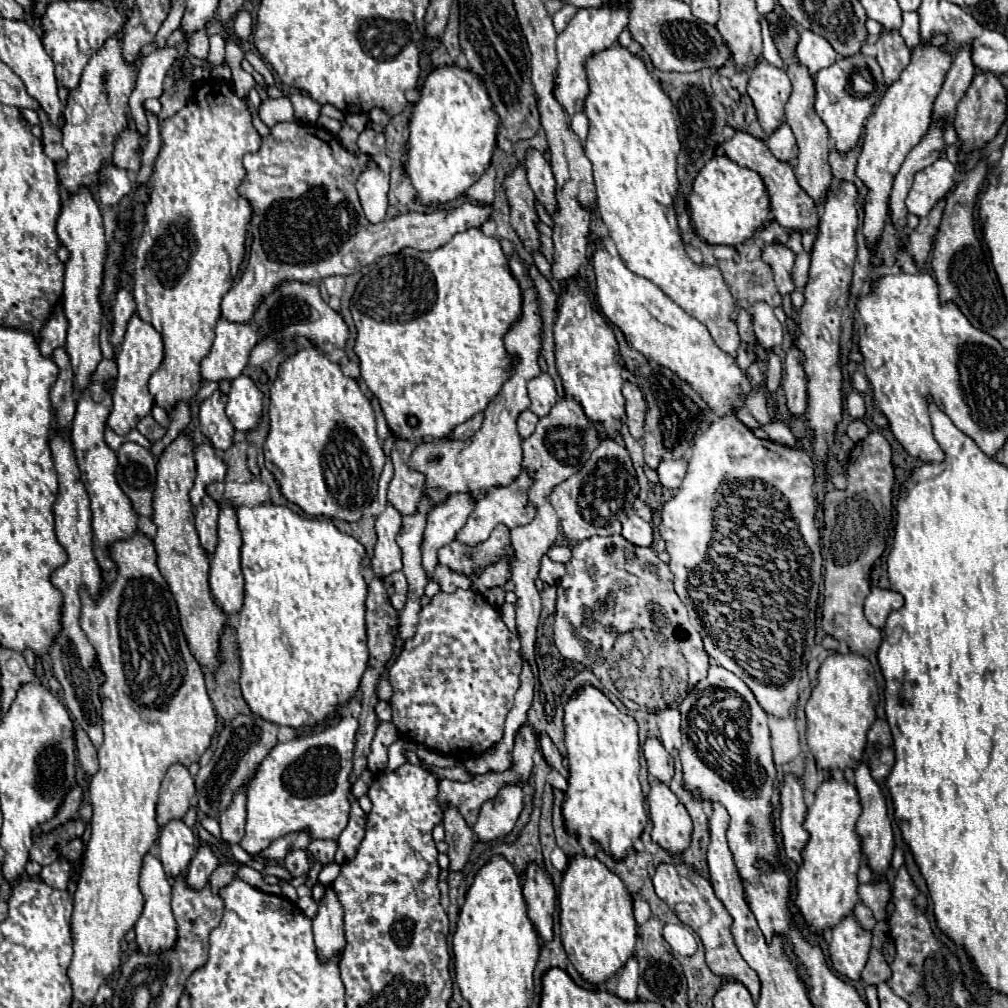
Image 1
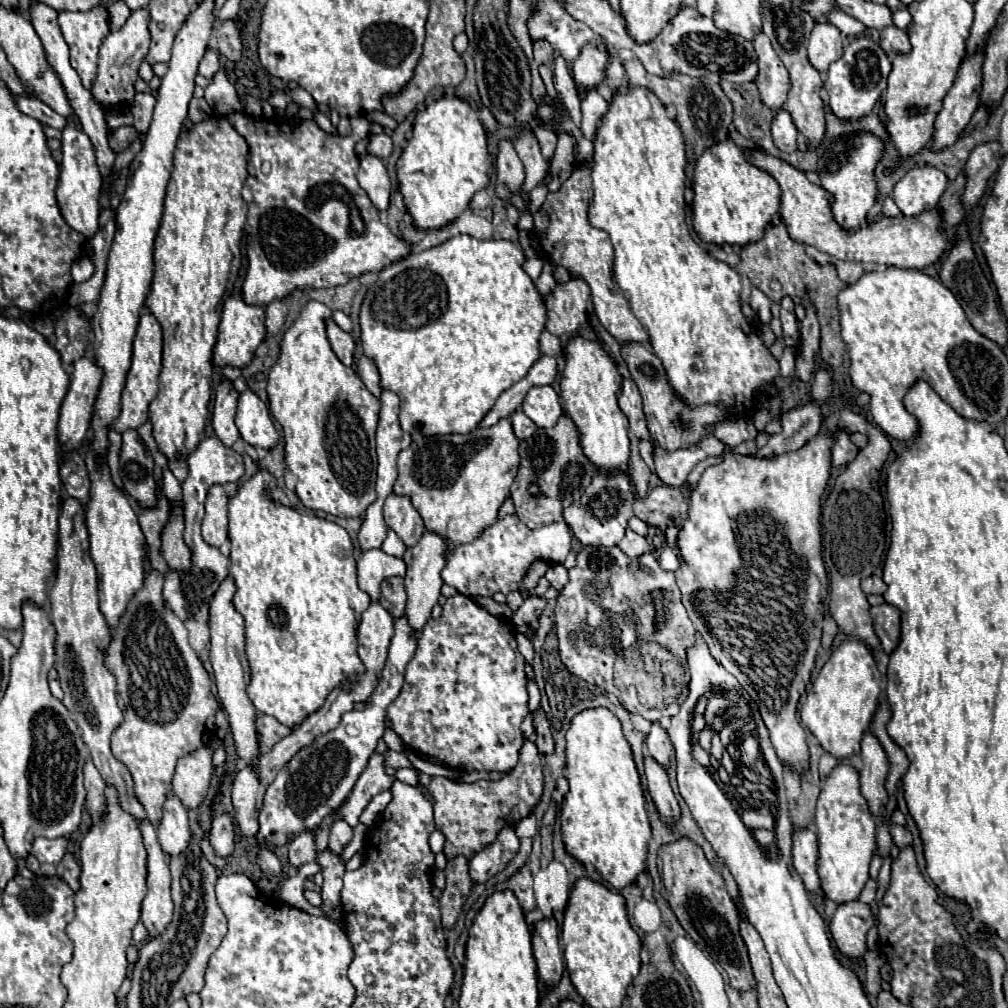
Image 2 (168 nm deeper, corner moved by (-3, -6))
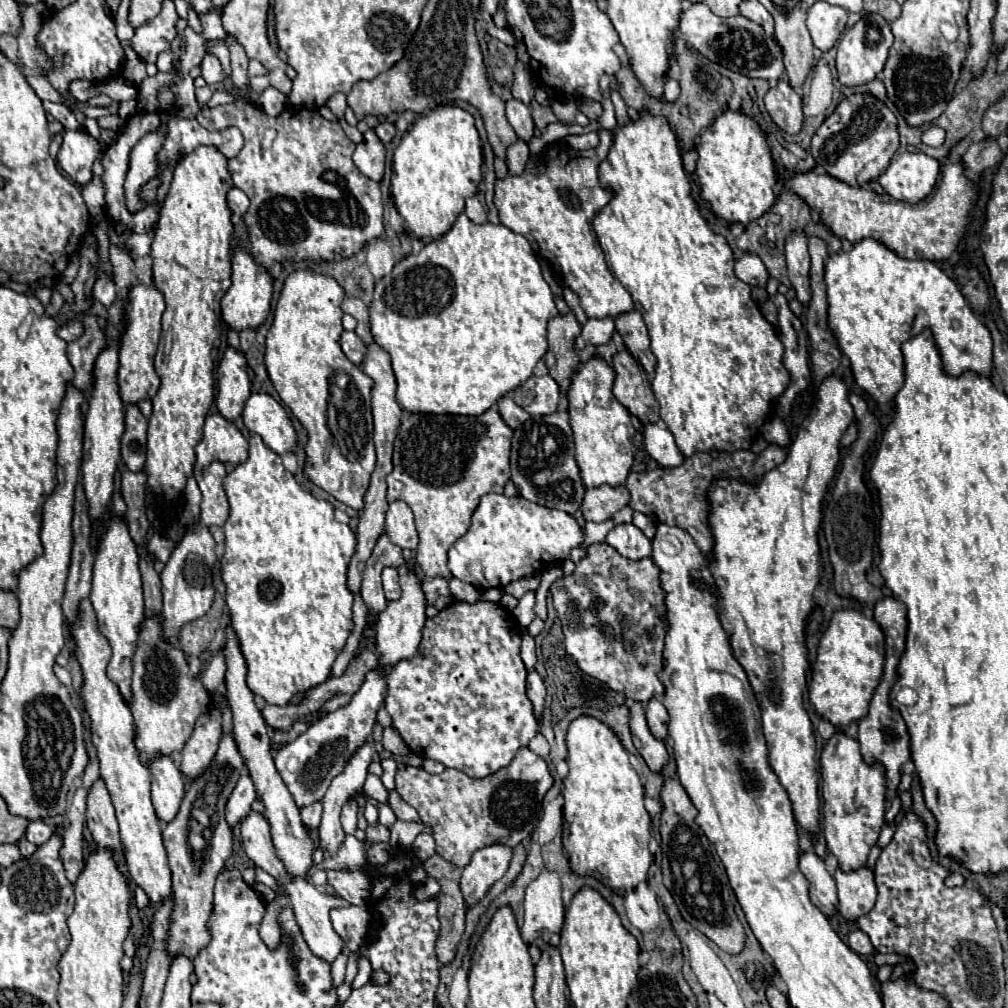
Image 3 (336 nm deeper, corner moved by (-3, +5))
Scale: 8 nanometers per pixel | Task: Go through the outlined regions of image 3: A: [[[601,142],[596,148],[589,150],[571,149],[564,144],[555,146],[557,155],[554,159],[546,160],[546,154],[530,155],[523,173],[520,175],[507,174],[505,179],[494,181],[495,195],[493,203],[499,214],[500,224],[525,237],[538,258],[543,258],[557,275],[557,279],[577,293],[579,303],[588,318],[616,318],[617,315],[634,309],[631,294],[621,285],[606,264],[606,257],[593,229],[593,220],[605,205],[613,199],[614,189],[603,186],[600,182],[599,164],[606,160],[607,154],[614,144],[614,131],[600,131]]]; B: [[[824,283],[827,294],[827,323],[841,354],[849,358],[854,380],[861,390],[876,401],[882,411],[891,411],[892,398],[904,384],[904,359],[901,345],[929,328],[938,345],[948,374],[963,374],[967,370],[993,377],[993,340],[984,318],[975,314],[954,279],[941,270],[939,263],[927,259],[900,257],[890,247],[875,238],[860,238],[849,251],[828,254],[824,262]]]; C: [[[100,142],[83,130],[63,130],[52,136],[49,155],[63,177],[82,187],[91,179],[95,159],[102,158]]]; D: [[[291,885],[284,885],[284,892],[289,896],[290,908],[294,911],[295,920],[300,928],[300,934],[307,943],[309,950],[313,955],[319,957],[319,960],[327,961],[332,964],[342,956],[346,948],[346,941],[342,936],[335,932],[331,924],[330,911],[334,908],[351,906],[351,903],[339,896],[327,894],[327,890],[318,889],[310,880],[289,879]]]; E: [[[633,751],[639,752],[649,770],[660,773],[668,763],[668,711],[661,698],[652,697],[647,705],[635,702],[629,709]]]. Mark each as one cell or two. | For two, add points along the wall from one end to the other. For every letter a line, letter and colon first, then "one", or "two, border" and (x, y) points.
A: one
B: one
C: two, border (65, 130), (62, 133), (62, 140), (56, 159), (61, 169), (70, 179)
D: one
E: two, border (644, 705), (643, 710), (648, 728), (655, 737), (666, 741)

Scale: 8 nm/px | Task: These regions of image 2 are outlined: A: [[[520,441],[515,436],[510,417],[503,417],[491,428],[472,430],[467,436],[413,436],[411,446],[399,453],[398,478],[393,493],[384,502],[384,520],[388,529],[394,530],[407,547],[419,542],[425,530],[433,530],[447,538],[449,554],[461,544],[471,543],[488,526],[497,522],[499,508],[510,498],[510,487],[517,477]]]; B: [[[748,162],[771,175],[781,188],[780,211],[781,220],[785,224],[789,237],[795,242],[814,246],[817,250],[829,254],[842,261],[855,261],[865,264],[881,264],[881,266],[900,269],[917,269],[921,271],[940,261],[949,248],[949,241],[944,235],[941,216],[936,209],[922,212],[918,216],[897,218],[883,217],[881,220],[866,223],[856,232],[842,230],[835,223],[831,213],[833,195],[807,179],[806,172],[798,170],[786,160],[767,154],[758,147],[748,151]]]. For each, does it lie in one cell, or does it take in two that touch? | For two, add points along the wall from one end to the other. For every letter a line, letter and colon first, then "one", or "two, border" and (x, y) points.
A: two, border (393, 493), (404, 494), (410, 498), (426, 529)
B: one

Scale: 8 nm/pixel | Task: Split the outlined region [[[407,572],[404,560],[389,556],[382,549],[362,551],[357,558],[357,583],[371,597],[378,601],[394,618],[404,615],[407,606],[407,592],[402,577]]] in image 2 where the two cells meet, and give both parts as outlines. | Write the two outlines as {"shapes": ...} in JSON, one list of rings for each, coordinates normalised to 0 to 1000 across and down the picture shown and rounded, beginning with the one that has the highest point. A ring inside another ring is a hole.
{"shapes":[[[[379,545],[359,547],[354,554],[354,578],[368,592],[369,597],[378,593],[380,575],[391,571],[401,572],[404,562],[401,556],[386,552]]],[[[391,571],[380,575],[378,593],[375,598],[391,613],[401,610],[404,601],[404,587],[399,572]]]]}

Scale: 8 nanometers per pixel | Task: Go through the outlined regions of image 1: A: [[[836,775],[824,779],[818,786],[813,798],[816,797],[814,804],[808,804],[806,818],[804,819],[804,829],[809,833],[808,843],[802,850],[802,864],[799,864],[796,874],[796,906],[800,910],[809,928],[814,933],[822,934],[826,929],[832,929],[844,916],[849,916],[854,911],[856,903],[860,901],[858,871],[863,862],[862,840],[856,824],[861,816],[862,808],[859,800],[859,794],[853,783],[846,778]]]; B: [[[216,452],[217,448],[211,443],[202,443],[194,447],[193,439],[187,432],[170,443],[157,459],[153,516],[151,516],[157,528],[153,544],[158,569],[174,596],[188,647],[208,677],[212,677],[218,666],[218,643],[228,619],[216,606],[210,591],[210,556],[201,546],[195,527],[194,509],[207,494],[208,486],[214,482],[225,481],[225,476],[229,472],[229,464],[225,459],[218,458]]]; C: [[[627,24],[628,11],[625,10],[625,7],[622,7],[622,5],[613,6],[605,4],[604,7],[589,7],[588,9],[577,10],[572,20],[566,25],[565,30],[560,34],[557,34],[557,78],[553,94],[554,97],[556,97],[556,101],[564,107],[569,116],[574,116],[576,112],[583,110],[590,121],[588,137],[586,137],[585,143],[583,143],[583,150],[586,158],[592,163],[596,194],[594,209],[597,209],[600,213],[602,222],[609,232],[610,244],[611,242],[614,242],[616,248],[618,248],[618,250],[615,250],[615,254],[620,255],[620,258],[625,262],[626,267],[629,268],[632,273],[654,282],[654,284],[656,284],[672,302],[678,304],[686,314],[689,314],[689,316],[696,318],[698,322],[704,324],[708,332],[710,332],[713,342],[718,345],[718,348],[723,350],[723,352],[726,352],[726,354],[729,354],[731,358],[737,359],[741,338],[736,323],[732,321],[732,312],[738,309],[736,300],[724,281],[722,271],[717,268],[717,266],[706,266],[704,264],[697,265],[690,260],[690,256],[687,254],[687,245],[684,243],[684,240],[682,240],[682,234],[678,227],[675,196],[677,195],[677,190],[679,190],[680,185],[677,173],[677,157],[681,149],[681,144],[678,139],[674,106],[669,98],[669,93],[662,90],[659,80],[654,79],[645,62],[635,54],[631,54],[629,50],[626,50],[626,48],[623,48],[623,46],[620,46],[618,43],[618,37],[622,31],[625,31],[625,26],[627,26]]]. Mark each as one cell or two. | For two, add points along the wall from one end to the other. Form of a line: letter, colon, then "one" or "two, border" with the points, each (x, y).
A: one
B: two, border (193, 446), (195, 476), (188, 493), (193, 509)
C: two, border (617, 43), (598, 51), (586, 62), (584, 69), (588, 93), (583, 109)

